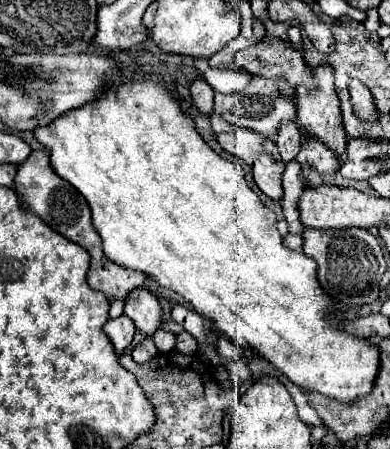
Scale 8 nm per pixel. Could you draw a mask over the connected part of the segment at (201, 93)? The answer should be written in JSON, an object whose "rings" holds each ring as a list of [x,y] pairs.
{"rings":[[[196,79],[190,85],[190,93],[192,93],[192,99],[194,99],[196,107],[202,113],[210,115],[212,113],[212,105],[214,105],[214,89],[204,79]]]}

